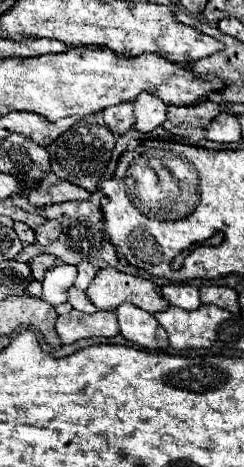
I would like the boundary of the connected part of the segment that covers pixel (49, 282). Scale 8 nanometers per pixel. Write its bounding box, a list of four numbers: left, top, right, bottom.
[42,264,78,306]

